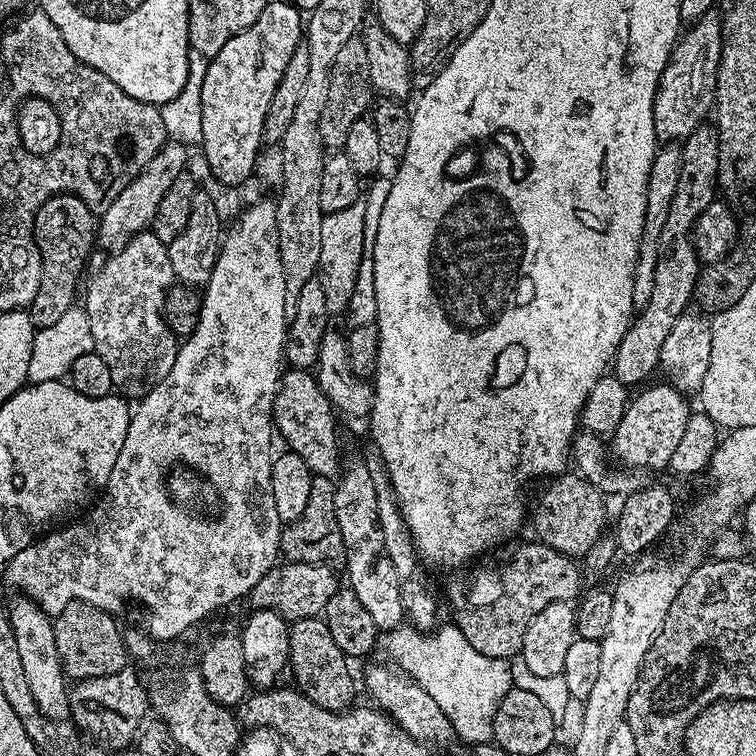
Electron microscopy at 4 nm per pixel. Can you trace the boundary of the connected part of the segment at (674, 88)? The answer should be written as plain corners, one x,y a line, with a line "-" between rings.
719,11
707,12
701,20
696,21
677,39
668,59
668,65
662,70
660,81
656,87
654,98
654,130
656,139
661,145
676,144
687,140
694,130
698,130
705,123
704,120
713,115
716,107
716,79
720,69
720,55
722,54
722,26

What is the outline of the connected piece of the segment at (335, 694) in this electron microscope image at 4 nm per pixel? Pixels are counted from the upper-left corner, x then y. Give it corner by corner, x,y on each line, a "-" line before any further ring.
311,616
305,620
295,621
288,629
288,637
290,638
290,650
288,651
288,663
290,665
290,676
294,681
295,687
303,692
305,696
309,696
314,702
318,702
318,706
322,706
331,712
342,712
353,707
352,699
356,696
356,688
358,692
358,680
352,677
352,668
349,657
344,655
342,650
338,650
338,645
334,643
334,638
330,638
330,630
324,624
320,616

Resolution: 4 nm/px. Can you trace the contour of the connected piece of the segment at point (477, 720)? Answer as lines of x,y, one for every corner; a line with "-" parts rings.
451,622
445,624
445,628
437,627
431,634
411,626
398,627
383,637
382,648
384,644
389,658
392,659
389,661
394,662
395,667
417,680
426,690
426,694
430,694
430,698
434,698
434,702
438,702
438,706
442,706
442,710
450,718
457,737
461,741
465,740
469,746
487,744
492,740
494,714
498,710
502,698
506,698
508,691
514,687
512,672
508,669
509,661
486,658
486,654
478,654
478,650
474,650
474,646
470,646
470,642
466,642
466,634
462,634
462,630
458,630

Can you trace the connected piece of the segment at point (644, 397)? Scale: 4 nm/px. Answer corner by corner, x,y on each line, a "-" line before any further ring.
667,382
656,384
653,388
645,387
628,401
626,414
622,422
612,431
610,437
610,456
617,465
625,469
668,468
670,458
674,458
674,449
678,447
686,422
690,415
689,397

